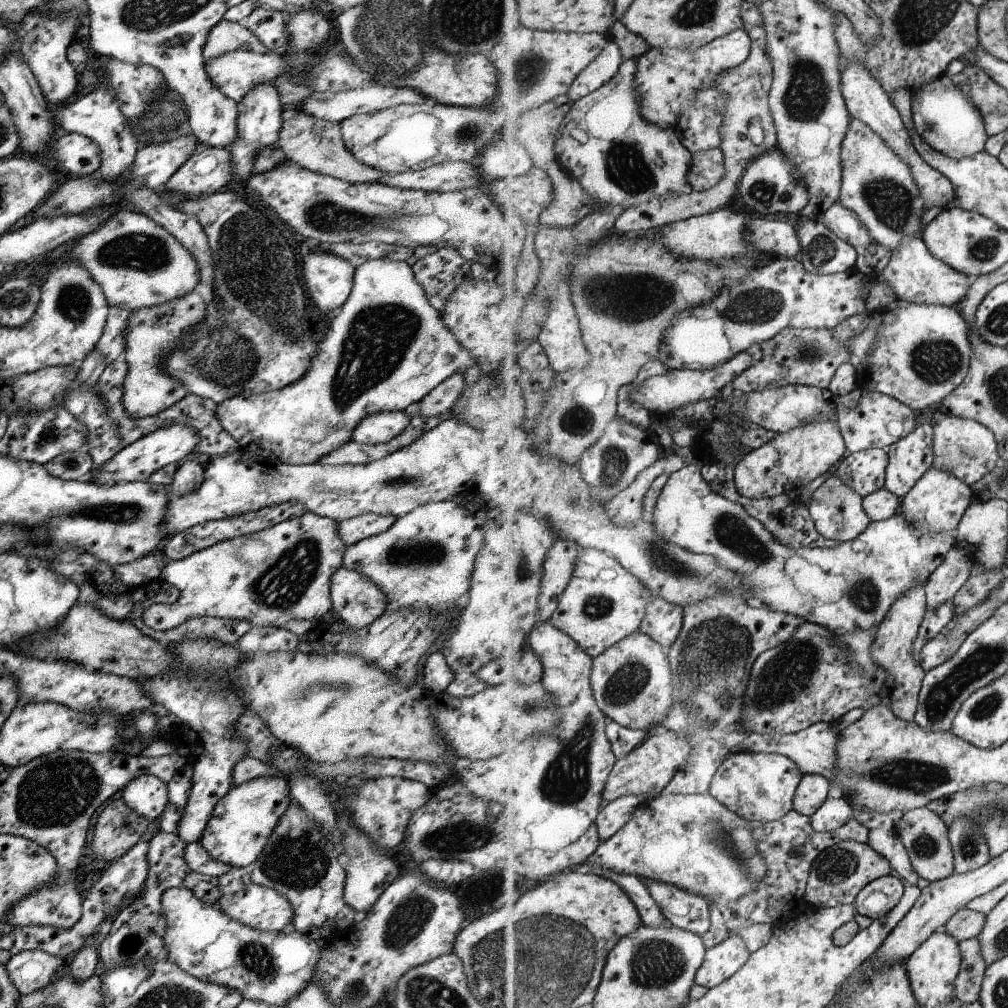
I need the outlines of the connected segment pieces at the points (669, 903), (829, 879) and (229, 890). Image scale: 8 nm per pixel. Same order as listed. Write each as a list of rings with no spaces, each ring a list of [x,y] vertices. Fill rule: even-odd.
[[[659,881],[647,882],[651,896],[659,903],[669,925],[679,927],[703,938],[710,931],[710,904],[678,886]]]
[[[843,841],[839,845],[826,848],[812,862],[811,878],[806,888],[805,897],[811,904],[820,908],[850,905],[856,896],[875,879],[891,875],[892,866],[868,842]]]
[[[230,867],[229,872],[221,875],[217,880],[220,897],[215,906],[226,917],[258,931],[277,932],[290,928],[292,910],[287,899],[273,889],[253,884],[249,868]]]

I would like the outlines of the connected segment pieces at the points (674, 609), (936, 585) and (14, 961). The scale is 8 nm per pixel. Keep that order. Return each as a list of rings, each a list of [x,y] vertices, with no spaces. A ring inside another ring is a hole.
[[[652,592],[651,604],[647,606],[644,622],[641,622],[640,632],[651,636],[663,648],[669,647],[679,638],[684,624],[684,607],[673,604],[663,598],[659,592]]]
[[[959,546],[953,547],[945,562],[931,574],[926,582],[928,610],[937,610],[945,602],[954,600],[969,580],[973,563],[965,549]]]
[[[31,949],[11,955],[4,967],[14,988],[21,995],[28,995],[49,985],[67,962],[43,949]]]

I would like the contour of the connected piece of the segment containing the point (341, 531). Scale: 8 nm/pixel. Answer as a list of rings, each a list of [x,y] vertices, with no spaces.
[[[373,513],[357,515],[338,524],[338,535],[345,546],[349,546],[358,540],[387,530],[395,522],[395,519],[396,517],[391,515],[376,515]]]

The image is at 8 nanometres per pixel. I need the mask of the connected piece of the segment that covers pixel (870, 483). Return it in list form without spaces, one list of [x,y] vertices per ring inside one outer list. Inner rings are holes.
[[[888,448],[849,453],[834,469],[845,484],[863,498],[886,488],[886,470],[890,462]]]

